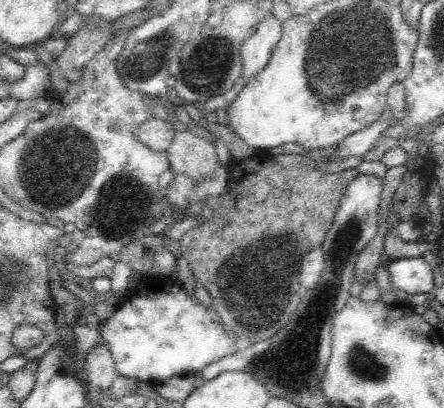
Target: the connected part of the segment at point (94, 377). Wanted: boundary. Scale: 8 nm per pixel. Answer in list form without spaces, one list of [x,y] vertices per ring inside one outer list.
[[[103,342],[87,353],[84,369],[82,381],[100,391],[109,391],[112,382],[118,377],[112,354]]]

